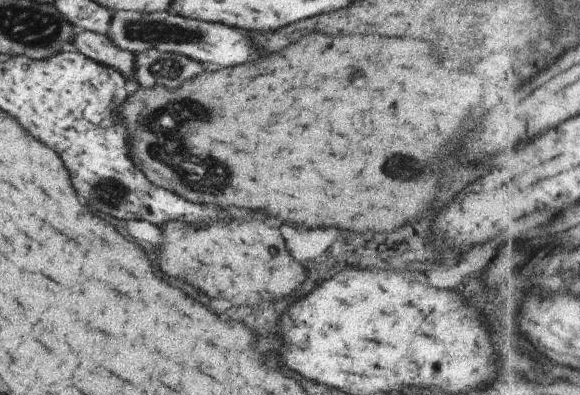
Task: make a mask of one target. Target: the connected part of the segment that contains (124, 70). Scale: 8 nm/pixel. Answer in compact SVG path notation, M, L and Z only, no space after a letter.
M76 30L71 49L75 49L100 65L106 65L118 71L124 78L128 94L134 93L139 88L136 79L132 77L135 55L130 51L117 49L116 45L112 45L105 35Z

